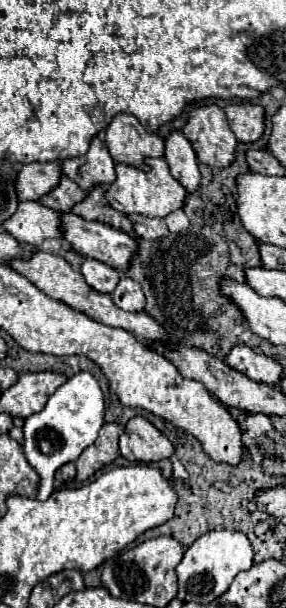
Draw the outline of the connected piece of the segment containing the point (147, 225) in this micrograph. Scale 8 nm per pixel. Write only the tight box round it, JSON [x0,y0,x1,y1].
[130,215,170,239]

